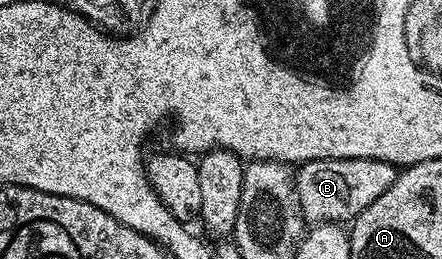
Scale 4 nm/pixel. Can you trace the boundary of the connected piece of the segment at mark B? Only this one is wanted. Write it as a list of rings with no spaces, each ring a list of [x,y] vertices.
[[[319,159],[296,166],[295,180],[301,213],[309,223],[349,223],[359,216],[391,183],[395,183],[398,166],[383,159]]]

